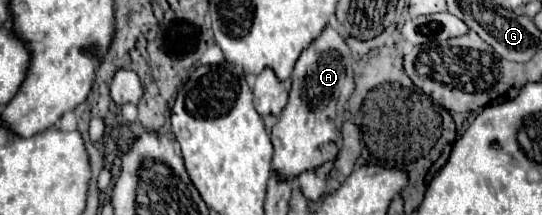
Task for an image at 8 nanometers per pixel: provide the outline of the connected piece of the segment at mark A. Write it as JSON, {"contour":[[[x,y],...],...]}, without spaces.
{"contour":[[[332,27],[326,29],[300,53],[292,71],[292,91],[276,127],[272,129],[274,161],[272,169],[284,177],[296,177],[306,169],[316,169],[328,159],[336,159],[342,145],[340,127],[344,123],[344,103],[354,91],[354,57],[344,37]]]}

